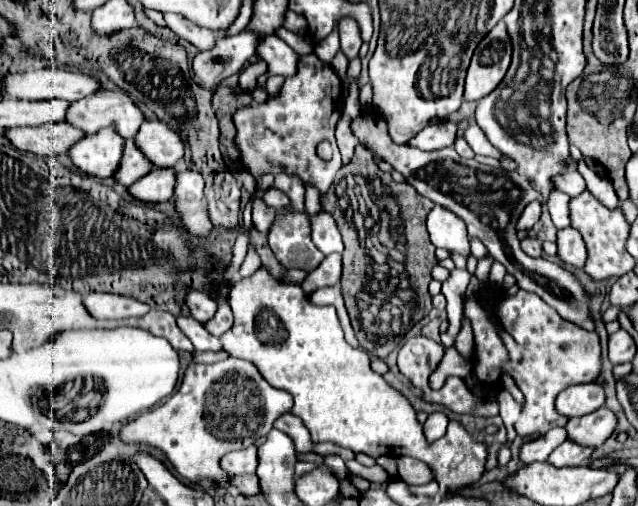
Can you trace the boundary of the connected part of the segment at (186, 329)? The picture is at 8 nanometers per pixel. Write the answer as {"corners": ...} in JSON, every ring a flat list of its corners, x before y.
{"corners":[[180,315,176,321,178,321,178,327,182,329,182,333,192,341,196,351,220,351,220,339,210,335,202,323,192,319,190,315,188,317]]}

